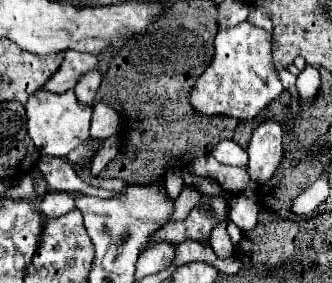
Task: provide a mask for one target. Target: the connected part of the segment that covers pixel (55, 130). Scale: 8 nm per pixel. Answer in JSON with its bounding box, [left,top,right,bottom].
[24,89,92,157]

